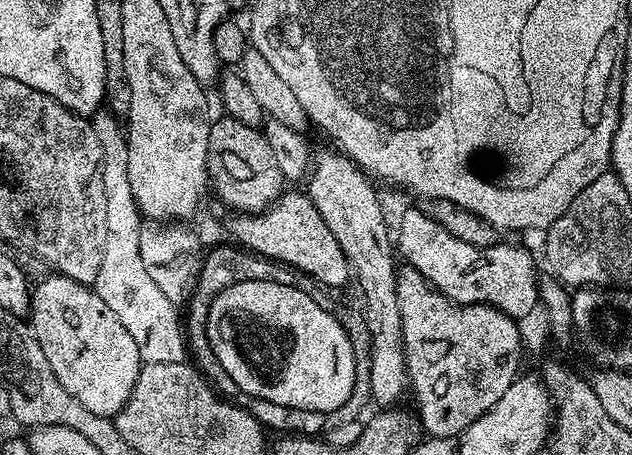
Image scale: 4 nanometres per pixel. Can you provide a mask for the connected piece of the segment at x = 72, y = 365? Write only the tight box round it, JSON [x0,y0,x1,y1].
[31,275,143,417]

